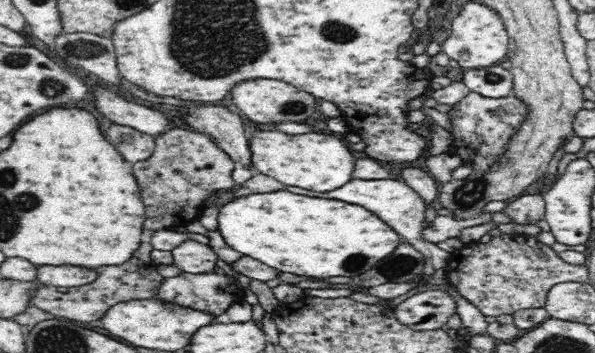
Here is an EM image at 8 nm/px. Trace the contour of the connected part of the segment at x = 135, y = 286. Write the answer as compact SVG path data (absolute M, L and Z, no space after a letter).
M147 238L143 239L138 250L124 264L114 266L102 266L97 270L97 279L93 283L79 287L72 287L68 292L59 292L54 287L38 285L32 290L31 305L53 314L56 318L68 319L86 325L92 320L98 320L113 308L114 305L130 302L130 300L154 299L156 288L162 282L162 276L158 274L158 265L150 257L152 245Z

